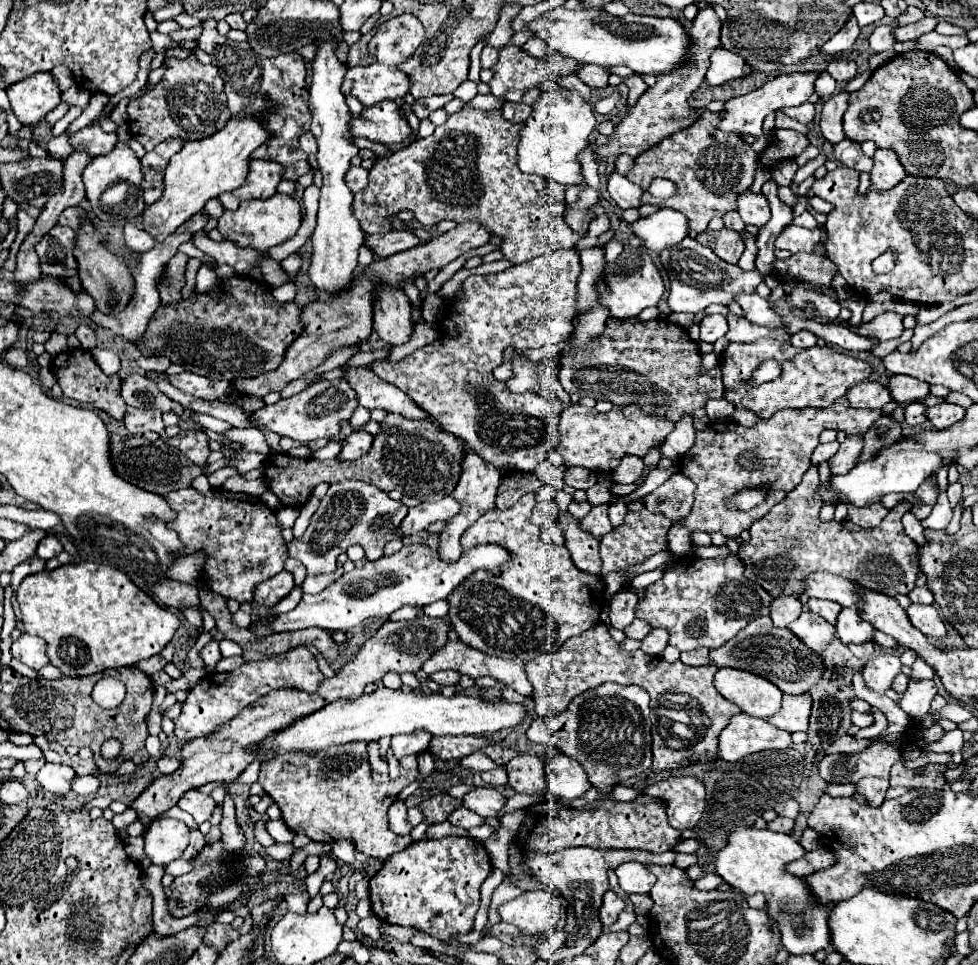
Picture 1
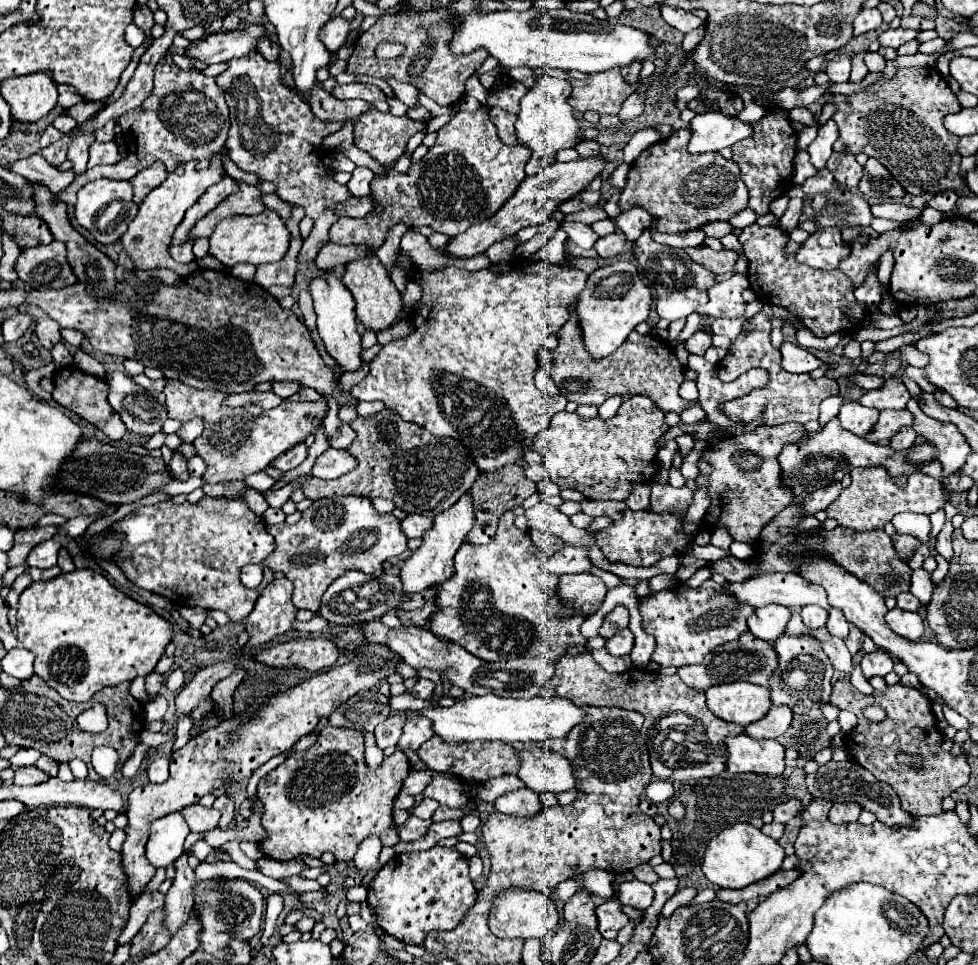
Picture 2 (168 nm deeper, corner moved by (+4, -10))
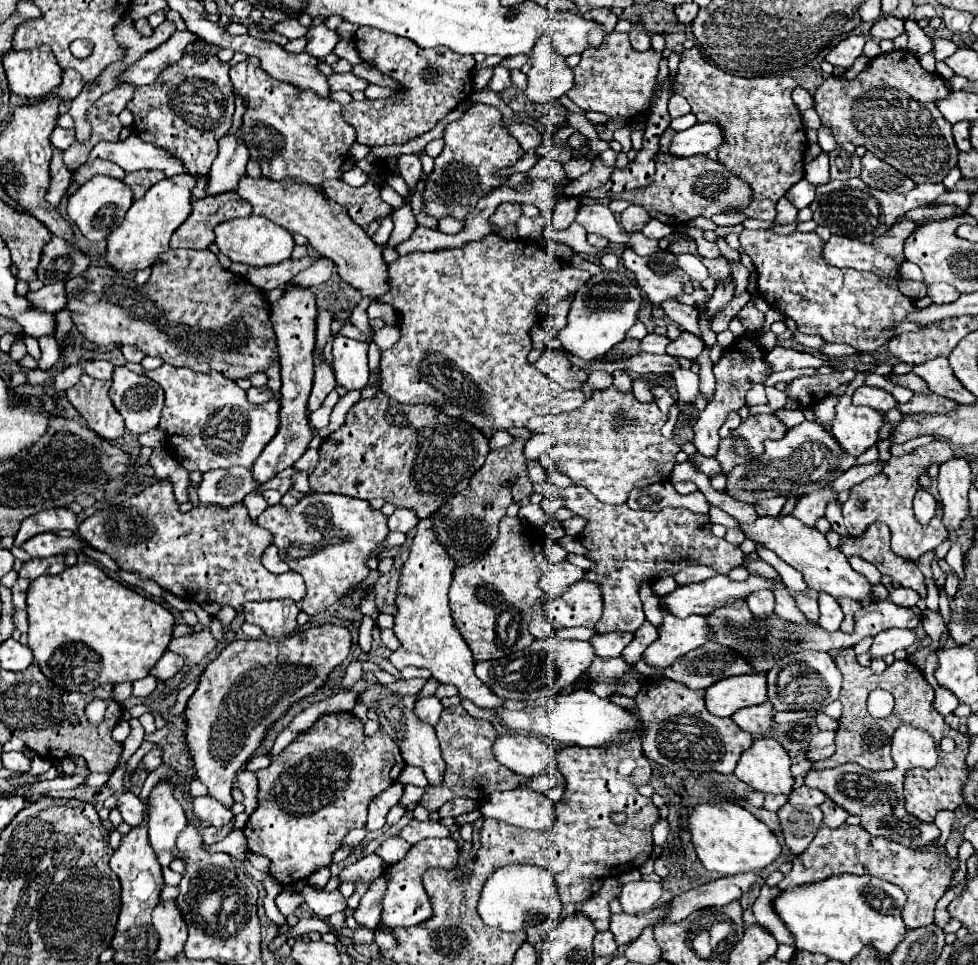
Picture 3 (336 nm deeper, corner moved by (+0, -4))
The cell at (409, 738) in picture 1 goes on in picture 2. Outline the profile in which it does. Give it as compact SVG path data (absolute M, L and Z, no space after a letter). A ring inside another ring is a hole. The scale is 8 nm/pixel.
M408 717L402 729L402 737L398 741L400 747L408 747L412 751L418 751L422 743L426 743L434 735L432 723L426 717Z

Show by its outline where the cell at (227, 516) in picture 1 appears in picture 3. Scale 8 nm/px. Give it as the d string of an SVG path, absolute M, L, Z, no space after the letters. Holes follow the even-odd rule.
M164 479L150 487L144 487L144 491L140 491L138 495L118 497L118 501L100 507L78 527L78 533L90 547L108 553L124 571L138 573L144 579L152 579L162 589L182 597L184 601L194 601L198 605L218 603L220 607L230 605L232 609L242 611L244 603L248 601L290 597L298 603L306 593L304 581L302 577L298 577L298 573L290 571L274 575L262 565L260 557L264 549L272 543L272 537L270 531L262 529L254 519L250 519L244 503L232 505L232 509L214 509L214 505L200 503L188 513L182 513L174 499L172 483Z

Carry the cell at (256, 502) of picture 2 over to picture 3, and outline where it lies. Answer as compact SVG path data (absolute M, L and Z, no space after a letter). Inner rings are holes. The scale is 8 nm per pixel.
M250 493L250 495L246 495L244 505L246 505L246 509L248 509L248 513L250 513L252 519L256 519L268 507L266 501L264 501L264 497L262 497L262 493Z

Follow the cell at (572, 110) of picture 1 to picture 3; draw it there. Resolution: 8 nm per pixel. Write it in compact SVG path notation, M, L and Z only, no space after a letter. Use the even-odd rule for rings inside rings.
M540 37L532 57L532 69L528 75L526 97L536 105L548 105L558 101L558 97L566 95L574 87L574 73L566 65L566 61L554 53L550 37Z

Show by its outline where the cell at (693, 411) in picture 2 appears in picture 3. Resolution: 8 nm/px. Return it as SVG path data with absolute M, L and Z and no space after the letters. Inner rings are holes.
M676 369L672 373L676 389L678 389L678 409L682 411L686 405L694 405L696 403L696 395L698 395L698 381L700 377L690 371L690 369Z

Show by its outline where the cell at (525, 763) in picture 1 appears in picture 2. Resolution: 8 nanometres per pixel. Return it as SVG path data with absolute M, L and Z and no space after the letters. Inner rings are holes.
M518 789L510 791L494 801L494 809L504 815L516 815L516 817L536 817L542 811L542 803L536 791L530 789Z

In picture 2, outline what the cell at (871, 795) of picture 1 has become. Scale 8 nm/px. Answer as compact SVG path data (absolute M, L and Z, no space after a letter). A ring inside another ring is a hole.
M834 803L832 809L830 809L830 815L828 819L834 823L834 825L842 825L842 823L854 823L860 815L860 807L858 803Z

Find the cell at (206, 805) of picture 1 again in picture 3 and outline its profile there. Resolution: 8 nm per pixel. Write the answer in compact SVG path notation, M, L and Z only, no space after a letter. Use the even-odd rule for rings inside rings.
M208 795L194 799L194 815L200 821L208 821L214 827L222 827L222 825L230 823L234 817L230 809L226 809L222 803L218 803L216 799L212 799Z

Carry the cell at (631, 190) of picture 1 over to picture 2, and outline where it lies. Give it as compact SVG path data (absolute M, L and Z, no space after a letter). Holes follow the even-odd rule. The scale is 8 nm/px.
M634 207L634 211L622 211L616 217L616 225L624 233L626 241L636 241L646 229L648 231L652 229L652 219L650 219L648 211L640 209L640 207Z

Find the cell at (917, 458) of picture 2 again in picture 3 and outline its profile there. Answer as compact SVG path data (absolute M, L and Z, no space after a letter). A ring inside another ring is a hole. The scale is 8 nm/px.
M934 439L932 443L918 447L918 449L914 449L908 455L890 457L890 461L884 465L884 469L878 475L868 477L866 481L854 485L850 489L848 501L840 505L842 513L844 513L844 523L848 527L848 533L850 535L860 535L862 529L866 531L866 527L870 523L882 521L882 523L890 525L890 531L892 531L892 551L896 555L914 561L922 553L926 553L930 549L936 549L946 539L946 537L940 535L944 531L944 527L920 525L916 521L916 517L914 517L912 499L914 499L914 493L918 489L918 479L920 479L922 471L926 471L930 463L948 461L950 457L954 457L954 453L952 453L950 445L946 441L942 441L942 439ZM920 541L922 541L922 547L916 547L916 545L920 545Z

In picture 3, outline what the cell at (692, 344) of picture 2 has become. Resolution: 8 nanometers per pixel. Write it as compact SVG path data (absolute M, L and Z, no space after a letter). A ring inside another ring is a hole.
M682 331L678 339L674 339L668 347L666 347L666 353L668 355L678 355L678 357L686 357L686 359L696 359L704 349L704 341L694 335L694 333L688 333L688 331Z

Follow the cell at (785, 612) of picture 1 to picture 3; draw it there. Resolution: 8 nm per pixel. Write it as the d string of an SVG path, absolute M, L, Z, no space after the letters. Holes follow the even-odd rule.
M766 589L750 593L750 597L746 599L750 611L754 617L772 617L774 615L774 595L768 593Z

